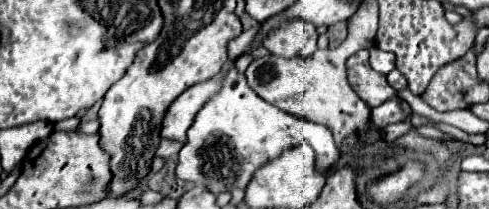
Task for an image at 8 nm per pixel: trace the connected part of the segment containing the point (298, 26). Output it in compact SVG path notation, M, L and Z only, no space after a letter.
M289 22L279 30L269 34L263 46L277 56L295 58L295 56L311 56L317 50L317 30L311 22Z

